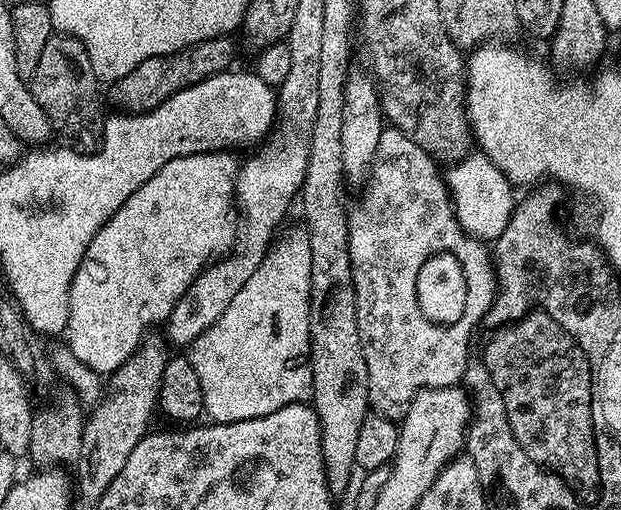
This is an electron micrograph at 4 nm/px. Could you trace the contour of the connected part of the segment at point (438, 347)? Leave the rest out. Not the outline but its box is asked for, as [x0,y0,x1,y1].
[348,128,496,423]

